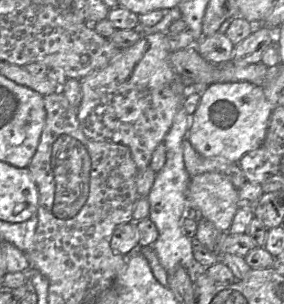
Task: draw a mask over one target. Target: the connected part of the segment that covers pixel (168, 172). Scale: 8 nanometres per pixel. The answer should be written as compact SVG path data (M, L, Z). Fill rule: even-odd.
M181 106L173 119L170 130L165 135L166 162L155 176L148 200L150 205L149 218L158 229L158 238L152 247L160 264L168 274L173 273L176 266L183 267L194 283L196 278L206 271L207 267L200 265L195 260L192 251L193 241L185 235L182 228L182 221L186 217L186 192L191 178L185 168L183 141L188 136L191 118L192 116L188 115Z

